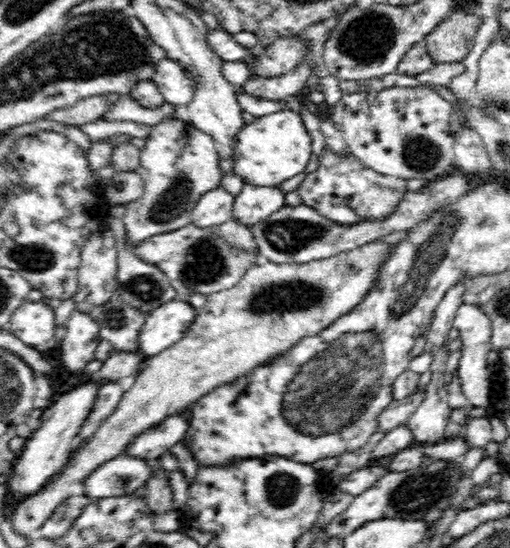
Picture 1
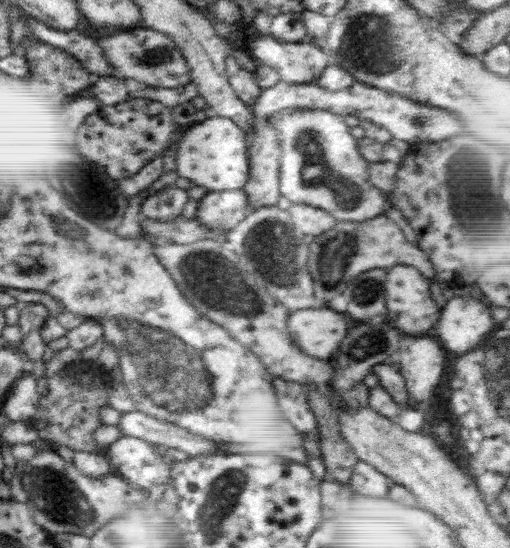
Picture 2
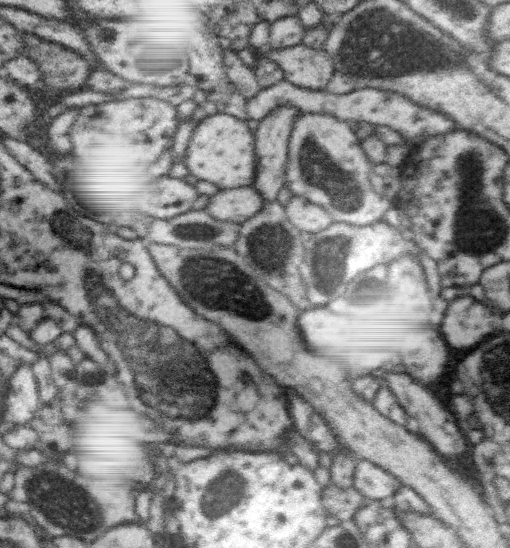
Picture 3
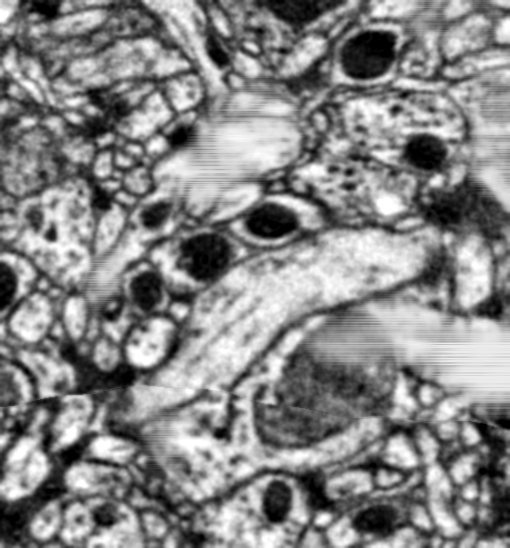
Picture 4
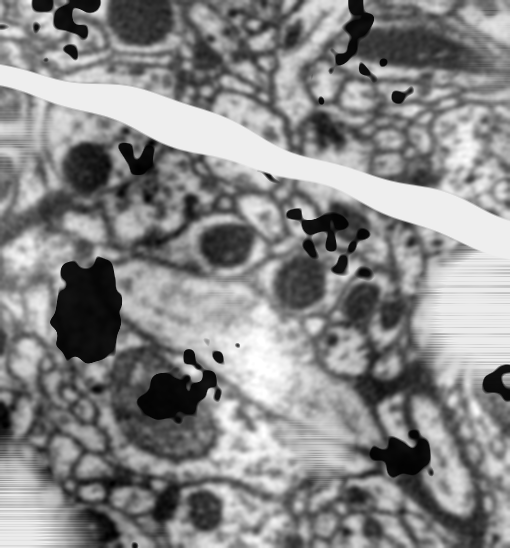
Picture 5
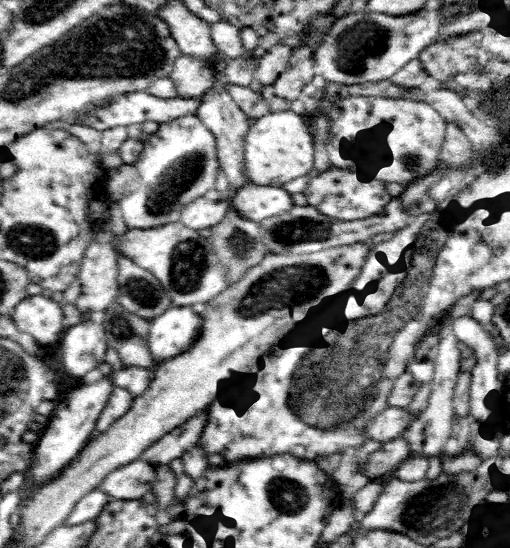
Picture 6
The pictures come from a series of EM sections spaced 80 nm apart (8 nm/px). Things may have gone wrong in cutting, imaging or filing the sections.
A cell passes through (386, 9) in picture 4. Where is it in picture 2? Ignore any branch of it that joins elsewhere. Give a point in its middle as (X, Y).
(108, 7)

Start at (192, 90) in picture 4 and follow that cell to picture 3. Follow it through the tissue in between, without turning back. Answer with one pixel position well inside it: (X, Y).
(304, 66)

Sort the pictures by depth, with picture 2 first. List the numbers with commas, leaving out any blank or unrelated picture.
2, 3, 6, 1, 5, 4

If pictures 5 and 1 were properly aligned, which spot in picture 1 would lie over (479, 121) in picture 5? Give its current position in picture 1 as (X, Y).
(31, 149)

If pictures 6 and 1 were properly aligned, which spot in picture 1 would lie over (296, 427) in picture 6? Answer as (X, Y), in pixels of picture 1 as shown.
(293, 428)

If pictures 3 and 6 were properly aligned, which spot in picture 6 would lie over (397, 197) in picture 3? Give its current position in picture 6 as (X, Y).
(112, 197)

